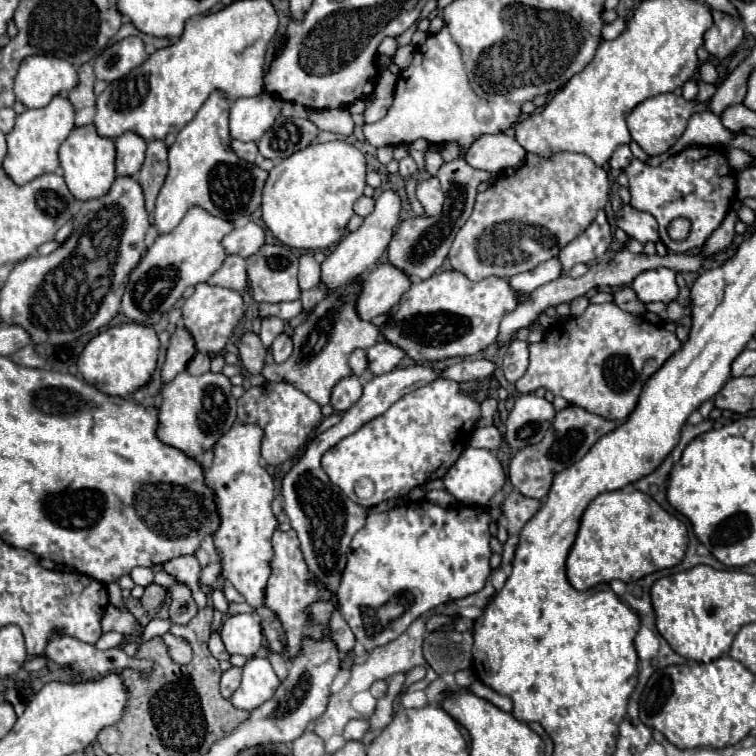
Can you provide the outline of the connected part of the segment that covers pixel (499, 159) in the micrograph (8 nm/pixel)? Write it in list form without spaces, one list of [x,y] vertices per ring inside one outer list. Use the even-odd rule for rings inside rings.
[[[482,135],[466,151],[464,159],[470,167],[488,173],[500,173],[510,167],[518,167],[526,157],[524,147],[510,135]]]

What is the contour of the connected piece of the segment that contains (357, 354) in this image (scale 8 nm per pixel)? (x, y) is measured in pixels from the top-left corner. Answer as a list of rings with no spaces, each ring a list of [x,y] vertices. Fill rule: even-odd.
[[[356,349],[352,355],[350,355],[350,367],[352,367],[352,373],[354,375],[362,375],[366,371],[366,351],[364,349]]]

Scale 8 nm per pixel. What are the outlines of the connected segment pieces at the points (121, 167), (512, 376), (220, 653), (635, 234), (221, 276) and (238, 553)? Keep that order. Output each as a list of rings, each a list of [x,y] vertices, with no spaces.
[[[134,133],[120,135],[116,139],[116,173],[122,177],[138,175],[146,153],[146,141]]]
[[[514,339],[504,355],[504,377],[508,383],[516,383],[528,367],[528,343]]]
[[[214,633],[212,639],[210,639],[210,653],[212,653],[218,661],[224,661],[224,659],[228,661],[228,659],[230,659],[230,653],[224,649],[224,645],[222,645],[218,633]]]
[[[618,197],[612,199],[612,209],[616,213],[614,223],[616,227],[624,229],[632,239],[640,241],[640,243],[648,243],[648,241],[658,241],[658,223],[650,213],[644,211],[636,211],[630,205],[622,205],[618,201]]]
[[[228,255],[222,267],[210,277],[210,285],[242,291],[246,287],[246,261],[238,255]]]
[[[234,425],[222,439],[214,445],[214,461],[206,471],[206,485],[214,491],[214,503],[218,507],[220,527],[214,531],[214,547],[220,553],[222,577],[236,587],[238,593],[252,605],[262,621],[264,637],[268,641],[268,649],[272,653],[284,655],[286,637],[278,615],[264,605],[264,591],[268,577],[272,573],[272,533],[278,527],[278,521],[272,513],[274,499],[274,483],[268,471],[260,463],[260,443],[262,429],[260,427],[242,427]]]

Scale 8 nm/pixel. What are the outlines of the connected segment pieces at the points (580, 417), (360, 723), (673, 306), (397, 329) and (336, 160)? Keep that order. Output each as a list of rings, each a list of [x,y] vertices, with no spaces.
[[[566,407],[560,413],[556,413],[552,427],[548,429],[548,433],[544,435],[544,439],[540,443],[536,443],[534,447],[526,447],[522,451],[518,451],[514,455],[514,459],[510,461],[510,481],[514,485],[516,491],[520,491],[526,497],[532,499],[544,499],[550,491],[552,485],[552,477],[556,473],[560,473],[562,469],[570,467],[572,463],[576,463],[578,459],[582,459],[586,455],[586,451],[606,433],[614,431],[616,423],[614,421],[606,421],[600,415],[588,413],[582,407]]]
[[[354,719],[346,725],[344,729],[344,739],[346,741],[360,741],[362,735],[368,731],[368,721],[366,719]]]
[[[670,301],[668,307],[666,307],[666,313],[668,313],[668,319],[678,321],[682,315],[690,315],[690,309],[682,307],[678,301]]]
[[[442,271],[424,281],[414,281],[402,295],[400,303],[388,313],[388,321],[380,327],[382,337],[400,347],[412,361],[444,361],[448,357],[474,355],[496,341],[498,323],[506,311],[526,297],[514,295],[506,279],[470,281],[458,271]]]
[[[346,141],[310,143],[306,149],[282,159],[268,175],[262,191],[262,219],[270,233],[284,245],[294,249],[328,249],[338,243],[346,231],[350,217],[354,215],[352,205],[366,187],[366,159],[360,149]]]

